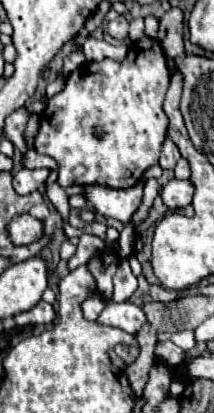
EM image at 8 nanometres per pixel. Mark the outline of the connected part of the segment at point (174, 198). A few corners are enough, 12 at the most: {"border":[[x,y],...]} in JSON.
{"border":[[171,180],[161,188],[169,210],[185,208],[193,198],[189,180]]}

